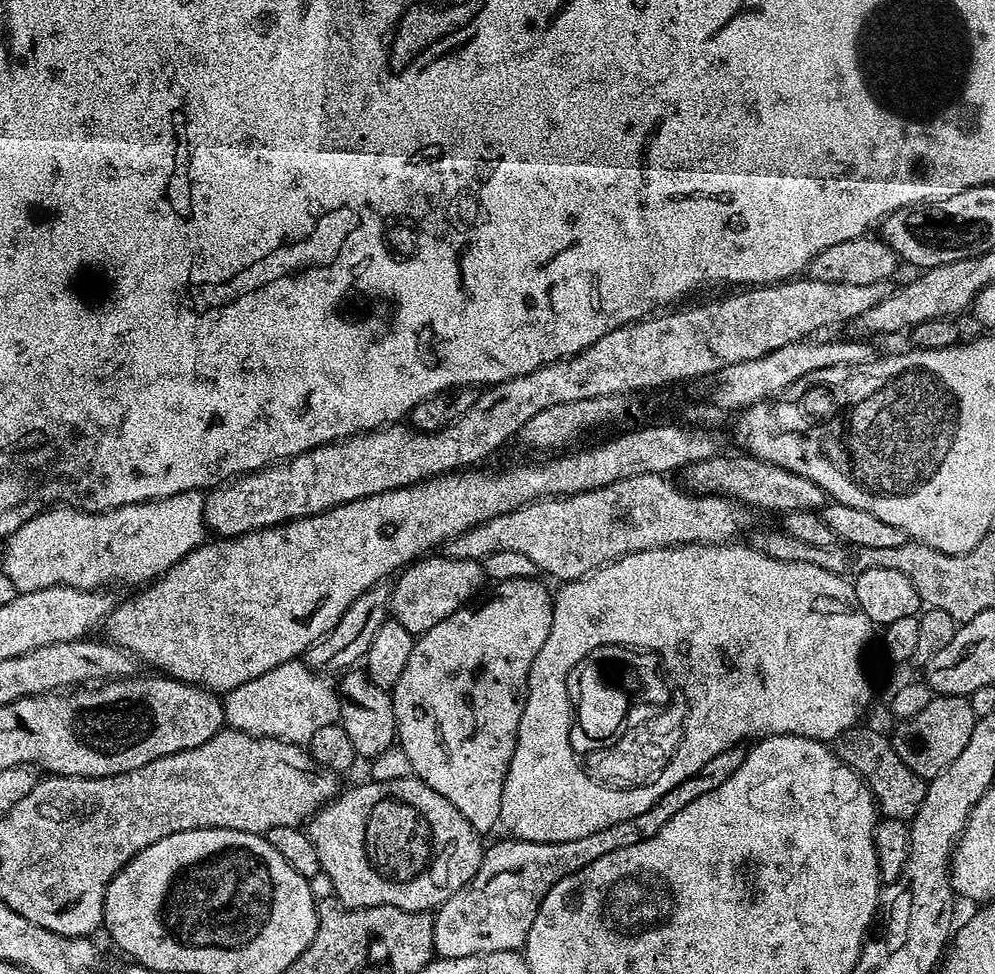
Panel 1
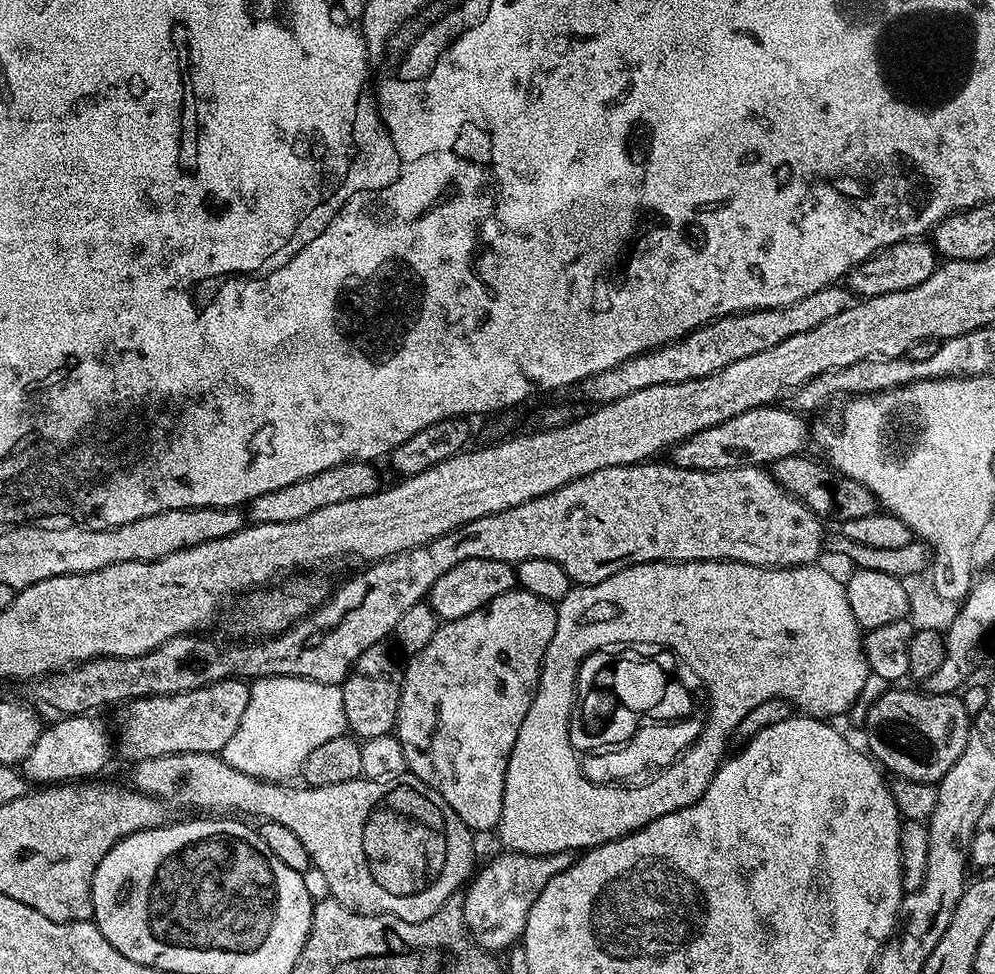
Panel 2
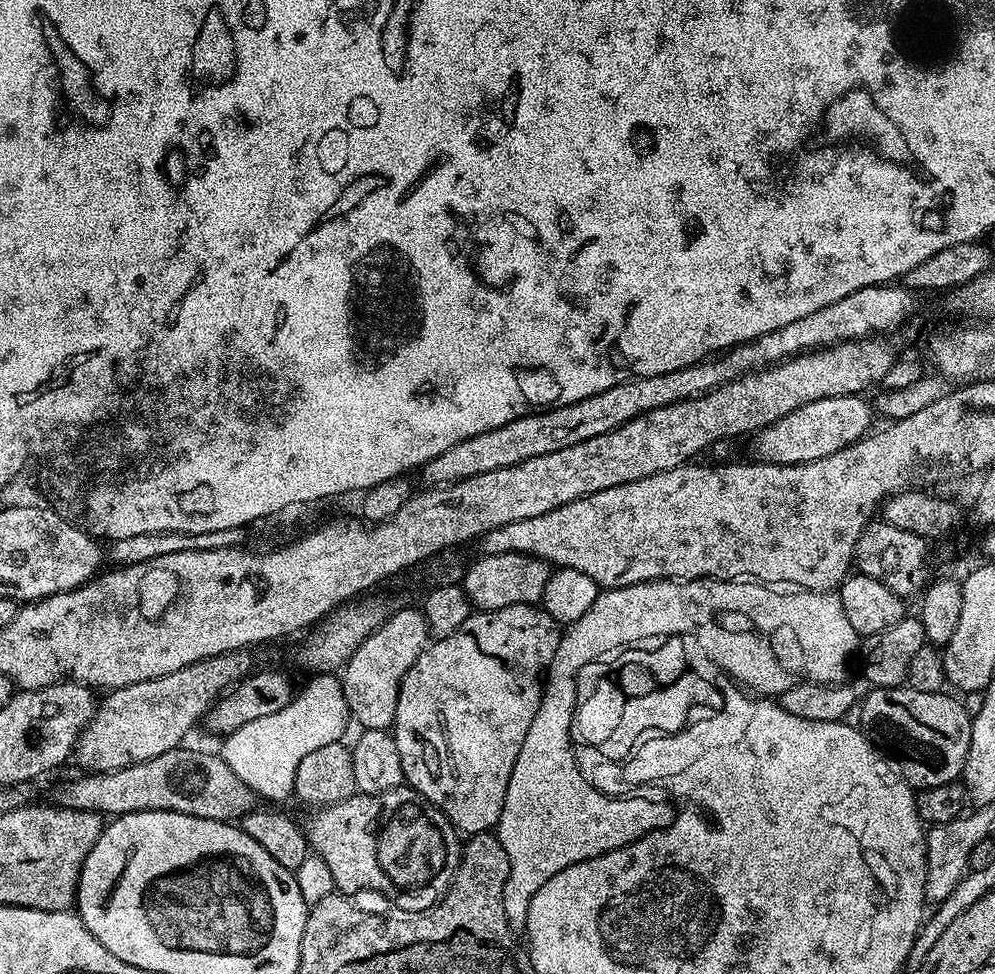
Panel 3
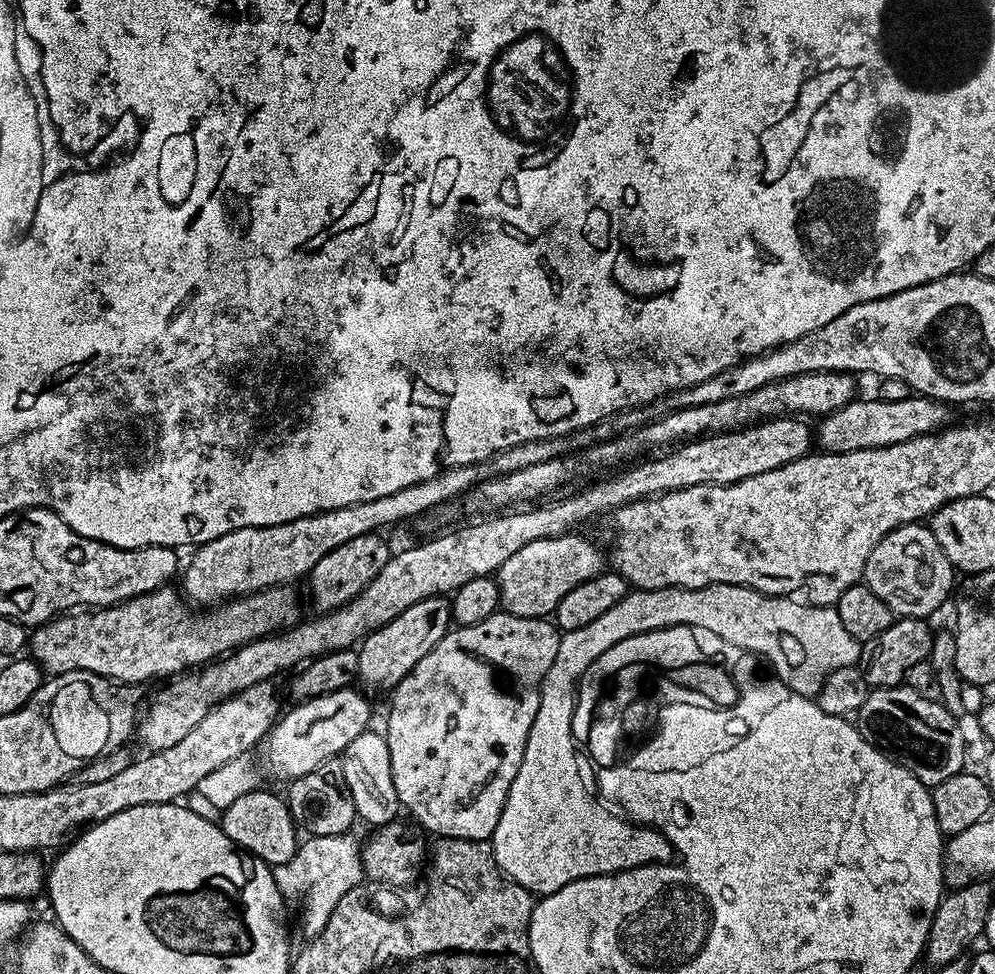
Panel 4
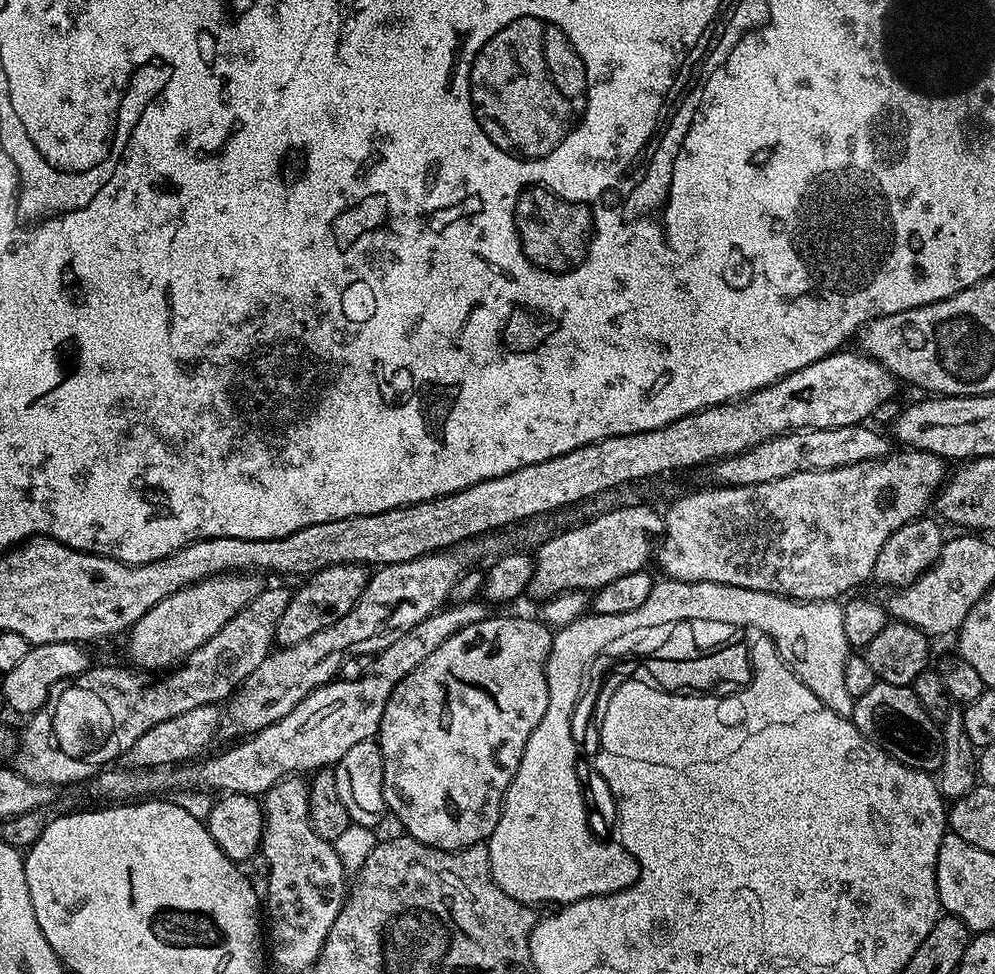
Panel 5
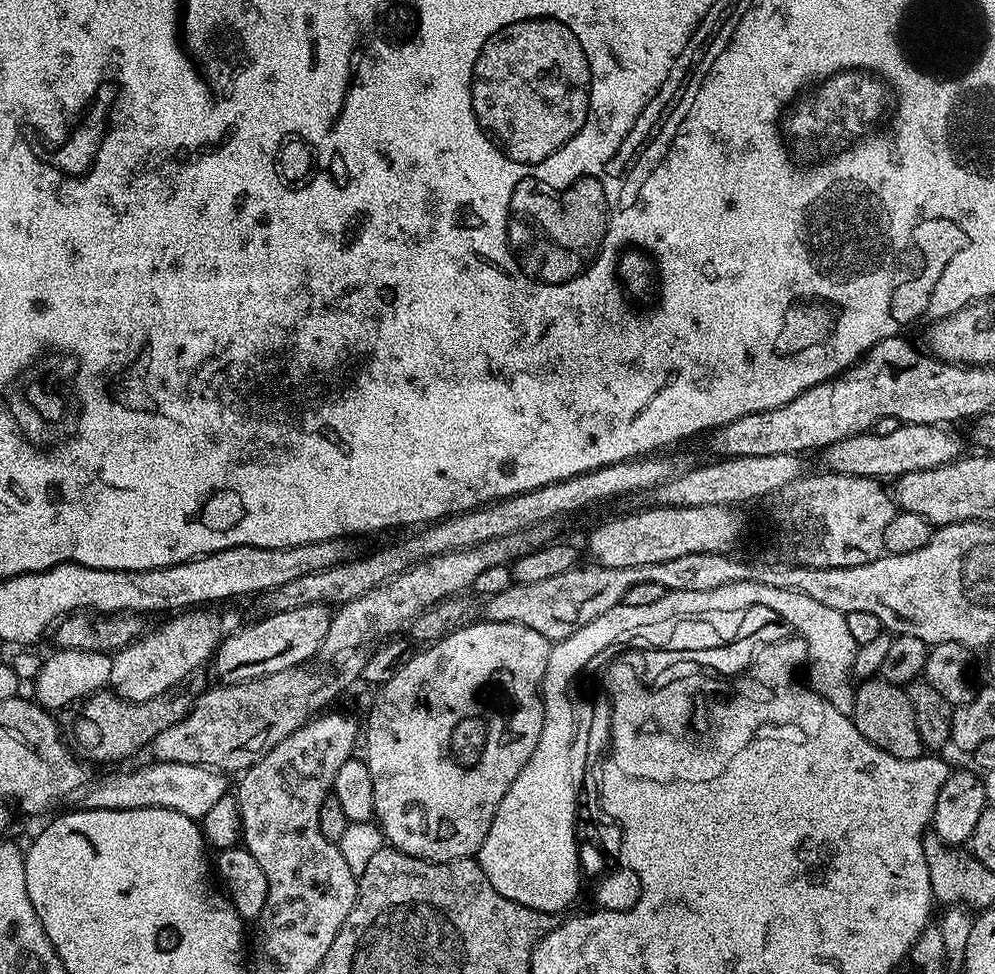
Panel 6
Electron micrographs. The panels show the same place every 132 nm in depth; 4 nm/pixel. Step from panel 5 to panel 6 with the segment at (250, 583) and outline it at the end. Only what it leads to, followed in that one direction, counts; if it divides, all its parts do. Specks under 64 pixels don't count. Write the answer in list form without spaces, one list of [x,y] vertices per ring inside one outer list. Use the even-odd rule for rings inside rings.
[[[184,610],[173,615],[157,632],[145,631],[138,640],[112,656],[110,666],[110,688],[121,700],[130,704],[144,704],[156,696],[171,692],[199,664],[213,659],[222,639],[220,620],[212,610]]]

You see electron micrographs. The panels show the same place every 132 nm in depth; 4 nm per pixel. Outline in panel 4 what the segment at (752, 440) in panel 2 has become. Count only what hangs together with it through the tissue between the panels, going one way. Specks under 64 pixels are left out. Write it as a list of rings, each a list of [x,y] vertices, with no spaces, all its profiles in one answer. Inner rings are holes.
[[[913,394],[896,402],[888,402],[879,398],[860,399],[854,398],[846,406],[834,410],[819,421],[820,429],[818,427],[815,429],[814,440],[823,451],[853,452],[854,450],[894,446],[910,438],[941,431],[949,423],[949,405],[939,400],[931,400],[929,396]]]

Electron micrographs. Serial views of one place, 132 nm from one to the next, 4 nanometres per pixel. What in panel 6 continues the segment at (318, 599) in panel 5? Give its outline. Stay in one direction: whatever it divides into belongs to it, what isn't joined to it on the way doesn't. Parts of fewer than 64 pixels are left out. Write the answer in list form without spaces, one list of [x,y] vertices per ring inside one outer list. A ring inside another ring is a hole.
[[[307,604],[291,608],[285,612],[273,611],[272,616],[236,632],[233,636],[225,635],[221,639],[215,653],[214,664],[220,669],[216,676],[221,685],[239,684],[242,680],[253,680],[270,674],[278,674],[278,670],[290,670],[309,663],[315,652],[319,653],[326,642],[326,634],[330,634],[330,622],[333,609],[327,604]]]

